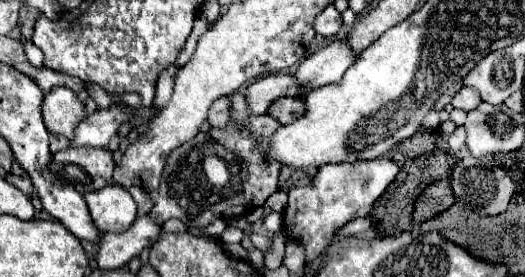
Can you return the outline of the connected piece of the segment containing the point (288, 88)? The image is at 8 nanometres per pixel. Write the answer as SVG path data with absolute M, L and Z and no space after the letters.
M275 74L247 86L245 100L249 116L261 116L281 96L299 96L299 84L291 74Z

